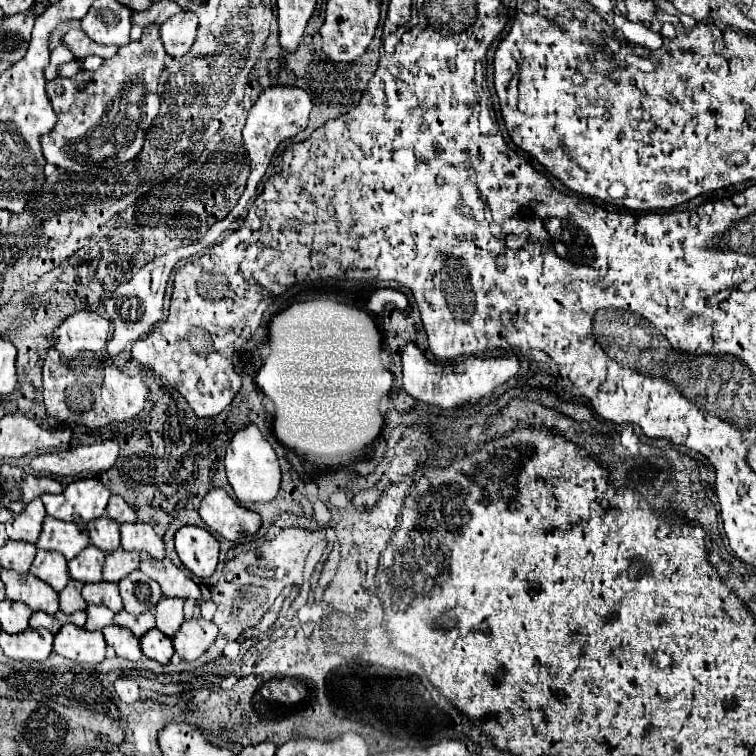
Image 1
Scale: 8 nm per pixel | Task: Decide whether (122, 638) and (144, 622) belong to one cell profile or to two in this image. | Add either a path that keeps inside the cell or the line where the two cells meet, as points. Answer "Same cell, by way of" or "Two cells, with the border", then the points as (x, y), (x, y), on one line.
Two cells, with the border (113, 624), (129, 629), (136, 636), (136, 639), (138, 639)

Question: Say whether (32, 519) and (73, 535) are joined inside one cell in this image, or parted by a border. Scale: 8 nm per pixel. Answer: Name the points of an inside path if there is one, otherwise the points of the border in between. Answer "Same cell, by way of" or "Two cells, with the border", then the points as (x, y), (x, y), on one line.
Two cells, with the border (36, 544), (38, 542), (40, 533), (42, 532), (42, 525), (44, 519), (47, 516)

